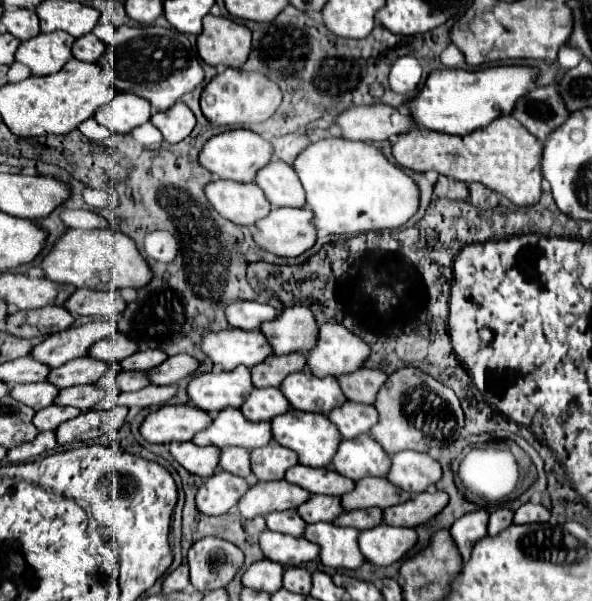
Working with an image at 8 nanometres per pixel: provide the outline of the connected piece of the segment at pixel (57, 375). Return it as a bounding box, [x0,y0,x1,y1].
[48,356,122,388]

